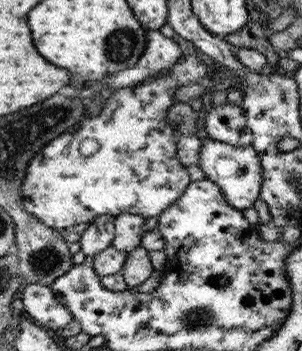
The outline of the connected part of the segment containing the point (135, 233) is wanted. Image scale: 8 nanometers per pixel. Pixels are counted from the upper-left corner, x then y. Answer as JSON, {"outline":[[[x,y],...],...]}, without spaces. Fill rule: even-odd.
{"outline":[[[123,213],[114,219],[115,237],[111,246],[117,251],[129,254],[135,248],[142,245],[143,225],[146,217],[143,215],[133,215],[132,213]]]}

